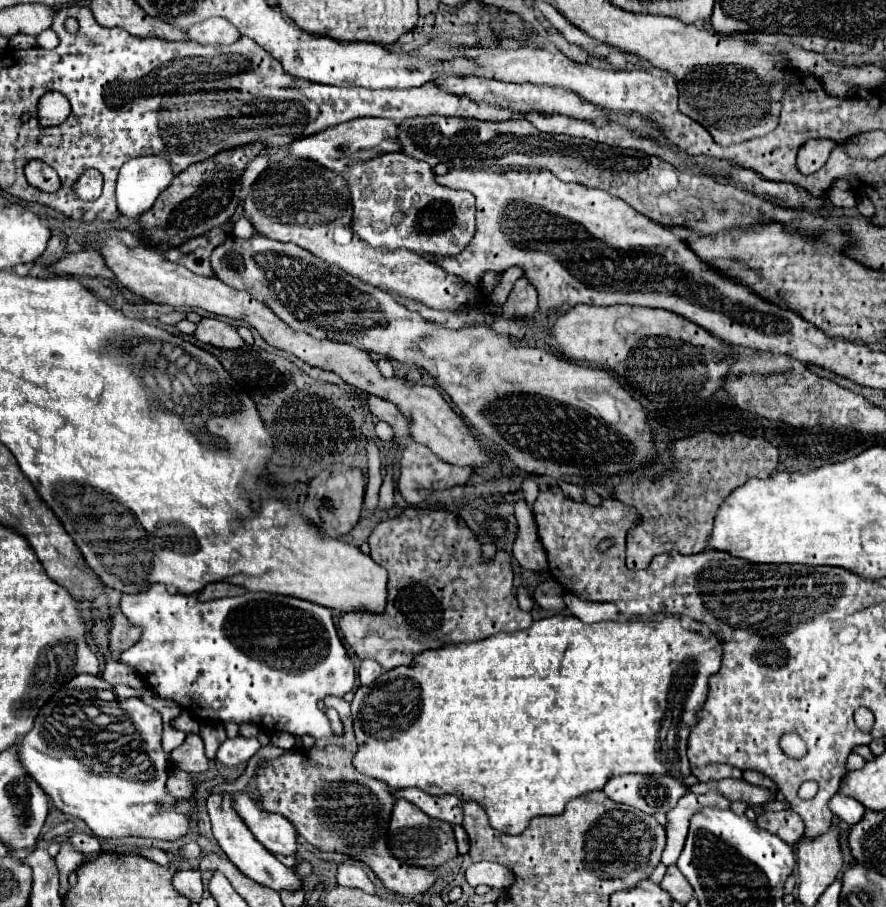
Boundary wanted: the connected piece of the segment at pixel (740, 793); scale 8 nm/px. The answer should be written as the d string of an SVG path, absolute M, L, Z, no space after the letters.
M721 779L721 781L709 781L709 783L695 783L693 787L689 787L691 793L707 793L711 789L719 789L731 801L747 801L749 805L763 805L771 801L769 791L749 785L743 779Z

